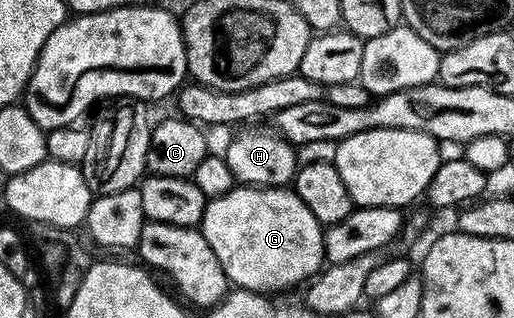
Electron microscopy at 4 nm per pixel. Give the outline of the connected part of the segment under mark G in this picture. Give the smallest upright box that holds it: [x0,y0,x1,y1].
[199,185,325,292]

